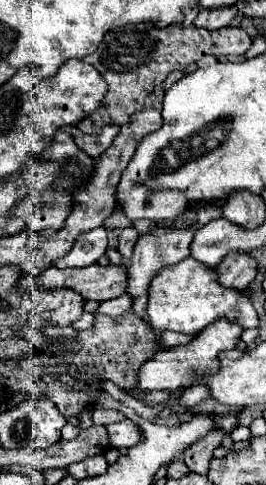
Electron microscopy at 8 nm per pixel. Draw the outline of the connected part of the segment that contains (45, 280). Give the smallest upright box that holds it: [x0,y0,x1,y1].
[23,265,127,301]

